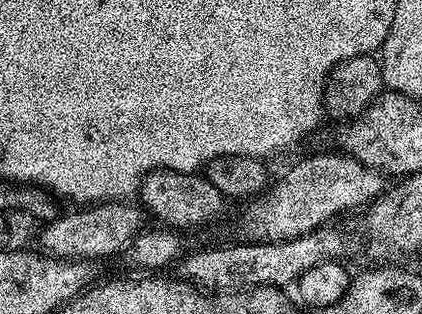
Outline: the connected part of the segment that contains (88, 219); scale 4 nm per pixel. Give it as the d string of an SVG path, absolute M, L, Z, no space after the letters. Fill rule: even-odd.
M104 202L98 206L89 206L84 210L71 210L68 216L59 214L42 225L38 247L46 255L56 260L77 260L92 262L105 256L130 249L132 240L144 231L144 213L131 205L131 202ZM143 215L143 216L142 216ZM43 247L43 248L42 248Z

